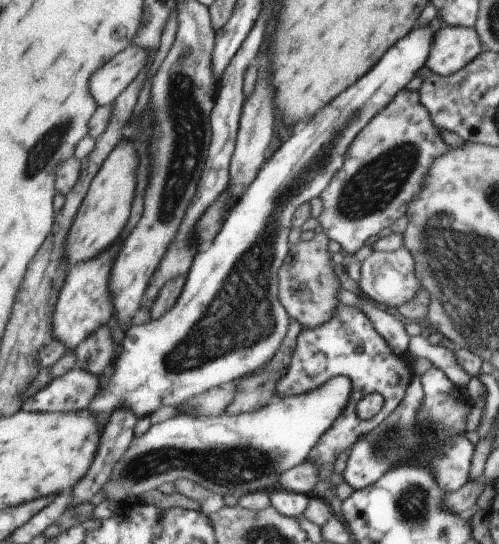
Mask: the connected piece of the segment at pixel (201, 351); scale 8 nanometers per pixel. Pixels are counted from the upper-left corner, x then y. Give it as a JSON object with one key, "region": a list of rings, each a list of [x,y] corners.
{"region":[[[438,16],[430,23],[427,28],[419,28],[415,32],[411,32],[411,36],[407,36],[407,40],[399,40],[399,44],[395,44],[395,48],[391,48],[391,52],[387,52],[387,56],[383,56],[383,64],[379,64],[379,68],[375,68],[375,72],[369,72],[367,76],[363,76],[363,80],[359,80],[359,84],[351,86],[347,92],[343,92],[343,96],[339,96],[339,100],[335,100],[335,104],[327,104],[323,108],[323,112],[319,112],[319,116],[313,116],[305,126],[297,126],[295,132],[289,140],[283,142],[280,147],[269,160],[266,160],[257,177],[247,191],[240,197],[239,205],[233,208],[231,212],[231,220],[227,220],[227,228],[223,228],[221,235],[209,244],[207,247],[201,248],[201,254],[197,256],[197,262],[193,266],[193,272],[191,272],[191,282],[185,286],[185,292],[179,300],[179,304],[161,320],[155,320],[151,324],[145,324],[145,326],[133,326],[127,334],[127,340],[125,340],[125,352],[121,356],[121,360],[117,362],[117,370],[115,370],[115,376],[113,380],[109,382],[109,386],[97,396],[97,400],[91,404],[91,410],[94,414],[99,414],[99,420],[103,420],[103,424],[109,424],[113,414],[119,412],[119,410],[131,410],[135,412],[137,416],[147,416],[147,414],[153,414],[155,410],[159,410],[161,406],[181,406],[183,402],[187,402],[189,398],[198,396],[199,394],[207,393],[213,388],[220,388],[224,386],[232,386],[233,384],[242,383],[243,379],[248,375],[257,373],[259,370],[265,369],[265,364],[270,364],[274,356],[281,349],[279,342],[282,342],[289,333],[290,316],[284,310],[284,307],[278,300],[278,273],[285,265],[285,256],[287,256],[287,236],[289,236],[289,230],[291,230],[291,218],[295,214],[295,210],[301,206],[301,204],[309,203],[314,197],[322,195],[326,188],[333,182],[337,173],[345,166],[345,159],[349,152],[350,145],[354,143],[354,139],[360,135],[370,124],[370,121],[374,119],[379,112],[382,112],[390,103],[395,99],[395,96],[403,92],[415,77],[421,66],[426,65],[426,61],[430,57],[430,52],[433,49],[433,42],[437,38],[437,34],[442,30],[442,26],[445,22],[441,21]]]}

